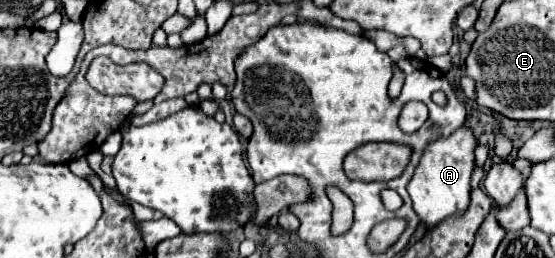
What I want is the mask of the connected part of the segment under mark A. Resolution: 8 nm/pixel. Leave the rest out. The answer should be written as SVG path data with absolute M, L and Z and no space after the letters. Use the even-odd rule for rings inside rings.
M461 127L457 129L457 133L441 137L427 145L421 163L415 169L411 183L407 185L413 199L413 209L419 215L421 223L427 227L427 233L447 217L463 215L467 211L469 191L471 191L471 171L475 163L475 153L473 153L475 147L477 141L473 137L473 131L467 127Z

